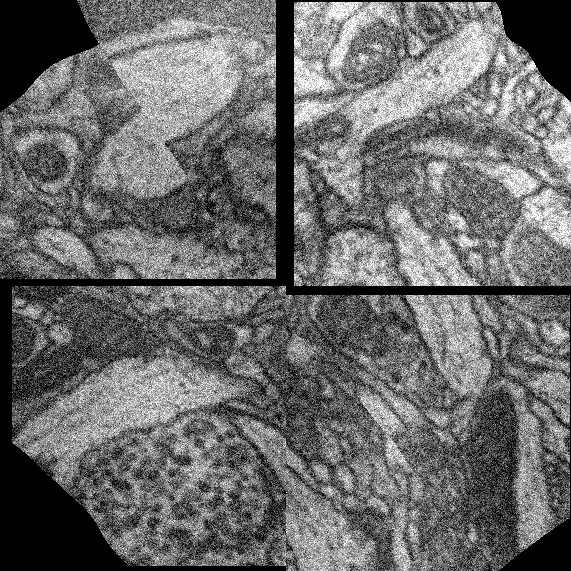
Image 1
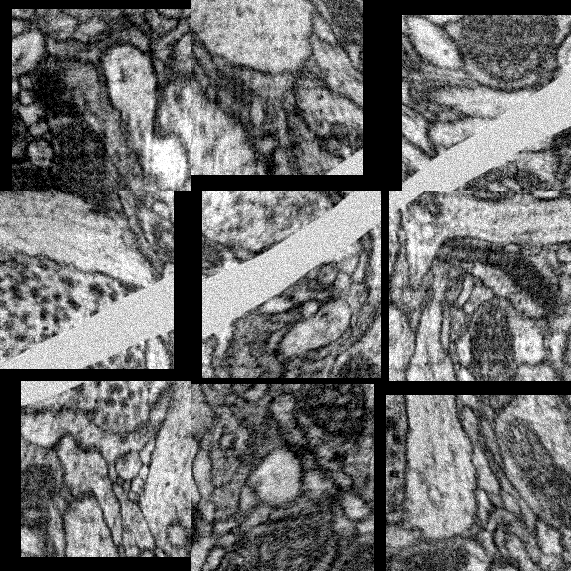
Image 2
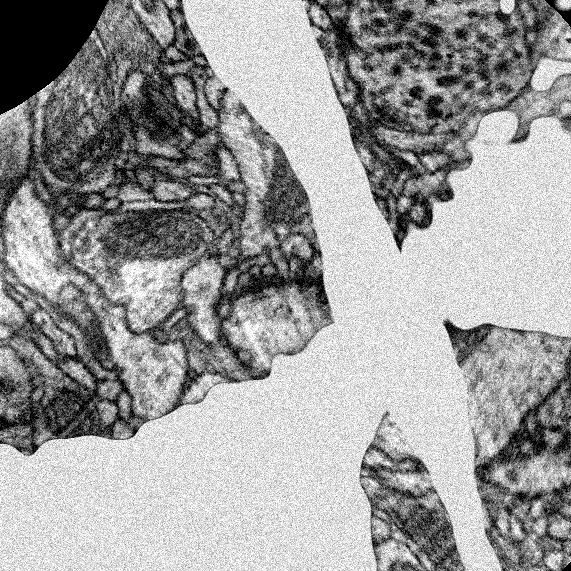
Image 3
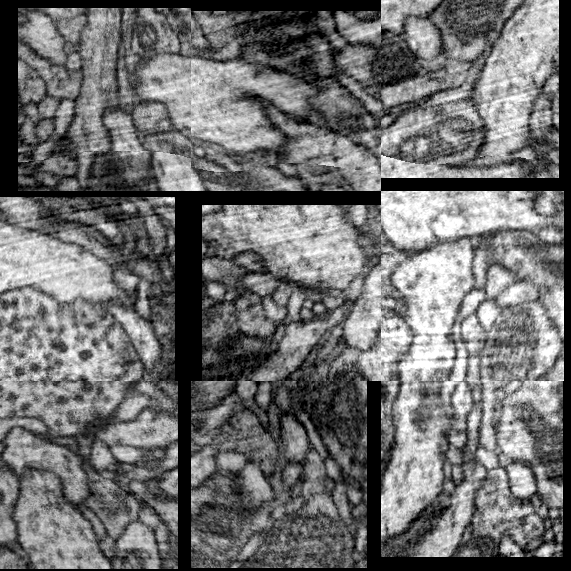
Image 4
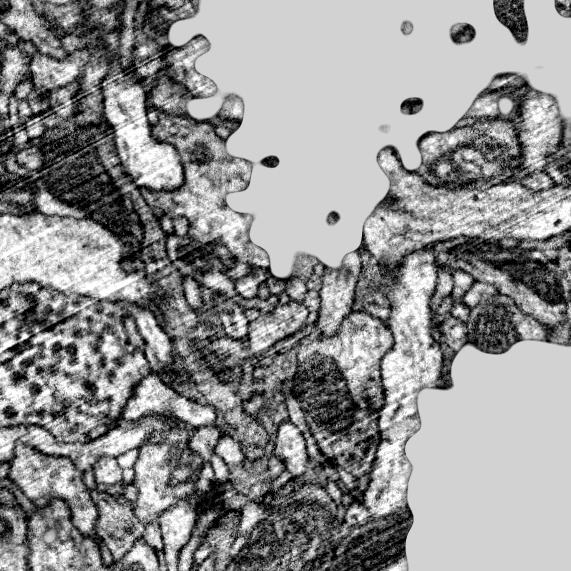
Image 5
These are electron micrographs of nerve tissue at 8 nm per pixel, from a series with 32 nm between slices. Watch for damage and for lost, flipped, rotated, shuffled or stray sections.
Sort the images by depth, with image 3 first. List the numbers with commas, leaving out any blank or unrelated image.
3, 4, 5, 2, 1

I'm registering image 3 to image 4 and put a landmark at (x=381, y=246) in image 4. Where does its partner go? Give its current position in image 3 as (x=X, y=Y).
(x=208, y=361)

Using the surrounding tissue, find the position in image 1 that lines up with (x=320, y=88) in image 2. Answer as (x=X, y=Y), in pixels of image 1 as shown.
(x=259, y=100)

